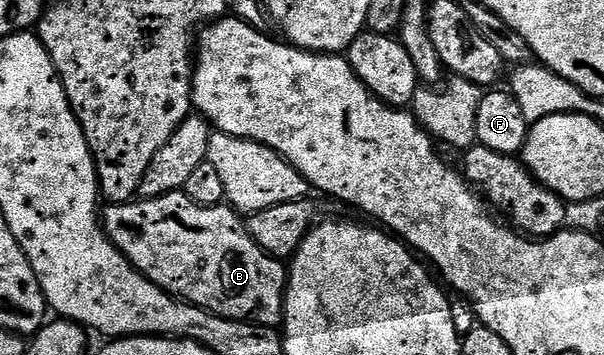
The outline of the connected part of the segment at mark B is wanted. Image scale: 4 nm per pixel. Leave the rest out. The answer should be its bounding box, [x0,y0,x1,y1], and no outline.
[103,190,286,328]

